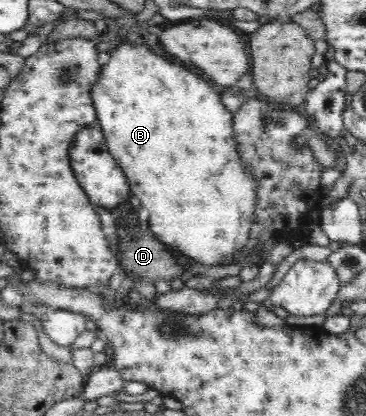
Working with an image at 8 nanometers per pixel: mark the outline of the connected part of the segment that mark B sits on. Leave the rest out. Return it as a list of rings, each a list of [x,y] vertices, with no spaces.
[[[125,42],[115,46],[109,52],[109,56],[108,63],[101,66],[100,77],[97,78],[97,84],[92,90],[93,107],[97,114],[96,124],[104,134],[110,155],[126,175],[131,195],[136,196],[140,200],[141,207],[146,208],[150,214],[148,217],[150,232],[159,241],[176,248],[176,252],[180,250],[182,254],[190,256],[198,264],[210,267],[216,267],[218,264],[232,264],[232,254],[236,252],[238,246],[242,248],[244,244],[248,244],[246,242],[248,232],[252,232],[250,226],[254,224],[254,211],[258,204],[258,180],[253,178],[255,165],[243,158],[240,152],[237,136],[234,133],[234,116],[221,101],[221,90],[214,90],[215,87],[210,84],[210,81],[206,81],[205,78],[178,63],[152,53],[152,50],[144,45]]]

